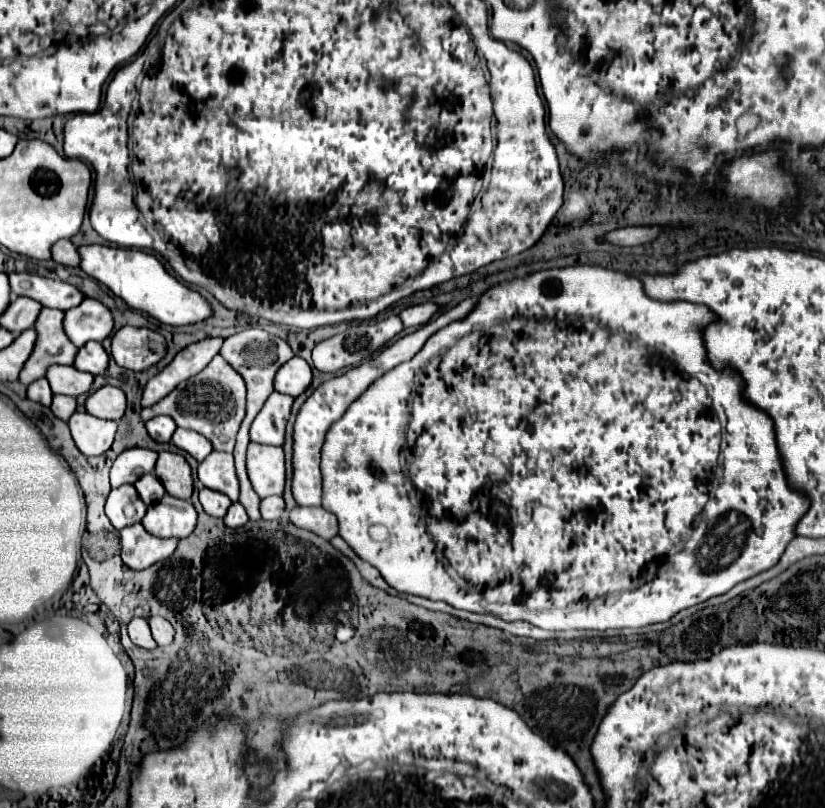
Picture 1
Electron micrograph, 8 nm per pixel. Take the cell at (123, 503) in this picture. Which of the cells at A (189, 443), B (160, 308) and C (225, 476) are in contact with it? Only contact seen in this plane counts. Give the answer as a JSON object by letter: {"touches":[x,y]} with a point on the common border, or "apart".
{"A":"apart","B":"apart","C":"apart"}

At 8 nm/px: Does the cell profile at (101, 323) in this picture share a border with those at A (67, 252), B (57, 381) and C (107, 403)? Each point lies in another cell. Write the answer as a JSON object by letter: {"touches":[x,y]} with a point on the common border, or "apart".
{"A":"apart","B":"apart","C":"apart"}

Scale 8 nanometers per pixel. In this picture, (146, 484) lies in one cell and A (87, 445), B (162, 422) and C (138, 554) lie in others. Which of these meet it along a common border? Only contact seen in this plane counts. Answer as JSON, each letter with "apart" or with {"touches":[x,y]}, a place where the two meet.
{"A":"apart","B":"apart","C":"apart"}

